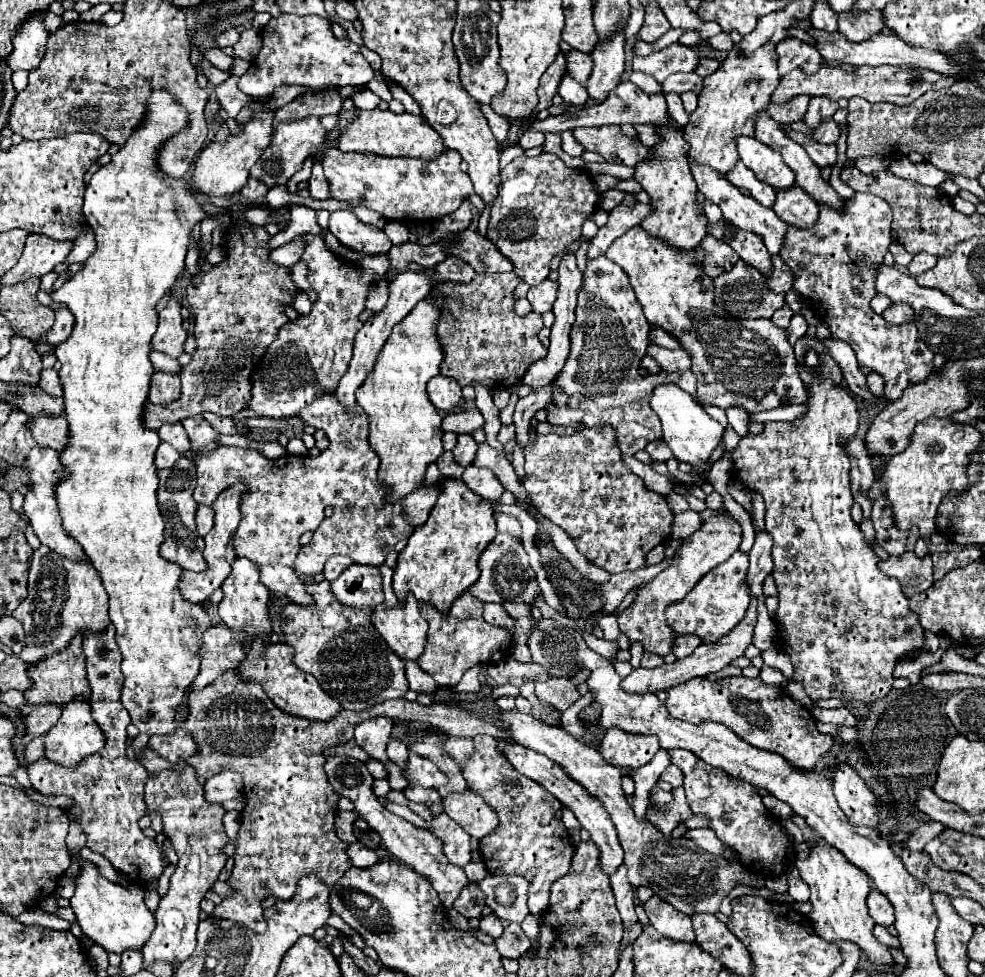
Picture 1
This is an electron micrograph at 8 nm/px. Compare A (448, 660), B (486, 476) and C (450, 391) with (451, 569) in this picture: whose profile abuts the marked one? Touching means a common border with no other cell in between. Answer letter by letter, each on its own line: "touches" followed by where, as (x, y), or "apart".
A: touches (441, 610)
B: touches (473, 492)
C: apart

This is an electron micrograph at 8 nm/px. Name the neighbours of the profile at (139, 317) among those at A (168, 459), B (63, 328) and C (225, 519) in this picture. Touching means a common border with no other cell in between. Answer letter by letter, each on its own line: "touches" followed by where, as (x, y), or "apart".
A: touches (154, 455)
B: touches (73, 324)
C: touches (181, 594)

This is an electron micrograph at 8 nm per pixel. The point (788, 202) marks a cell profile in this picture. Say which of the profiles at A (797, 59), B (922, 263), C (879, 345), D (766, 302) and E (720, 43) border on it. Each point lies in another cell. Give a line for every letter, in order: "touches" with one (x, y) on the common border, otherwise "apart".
A: apart
B: apart
C: touches (809, 226)
D: apart
E: apart

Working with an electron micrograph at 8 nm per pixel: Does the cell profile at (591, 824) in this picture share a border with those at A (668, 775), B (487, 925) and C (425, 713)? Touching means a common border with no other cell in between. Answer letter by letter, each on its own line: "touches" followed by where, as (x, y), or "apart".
A: apart
B: apart
C: touches (504, 738)

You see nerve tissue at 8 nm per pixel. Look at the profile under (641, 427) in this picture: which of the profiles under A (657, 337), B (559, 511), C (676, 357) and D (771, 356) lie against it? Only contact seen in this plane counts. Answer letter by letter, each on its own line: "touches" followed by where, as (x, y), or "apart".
A: touches (649, 334)
B: touches (605, 426)
C: touches (675, 371)
D: touches (632, 288)

